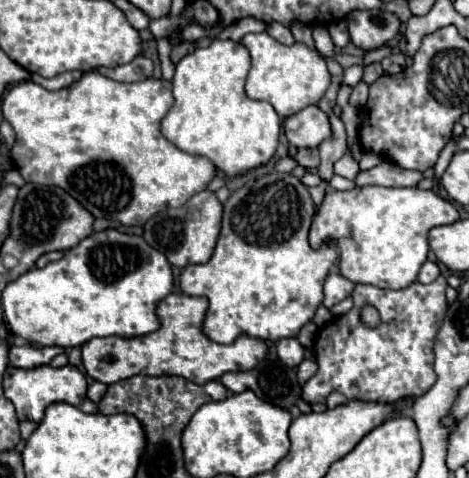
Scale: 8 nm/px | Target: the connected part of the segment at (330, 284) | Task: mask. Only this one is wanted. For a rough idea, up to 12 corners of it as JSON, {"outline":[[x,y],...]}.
{"outline":[[331,270],[325,280],[325,308],[351,296],[355,284]]}

